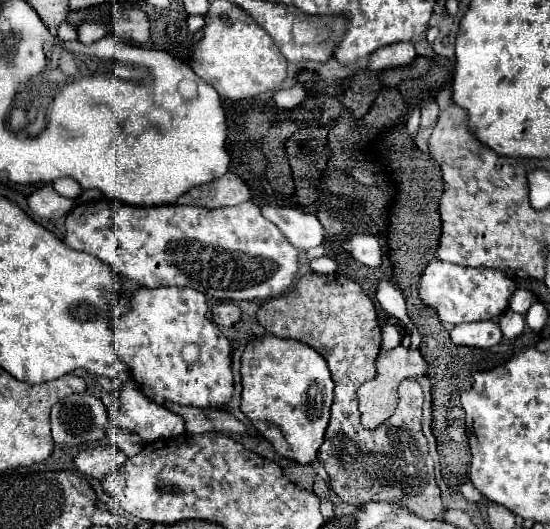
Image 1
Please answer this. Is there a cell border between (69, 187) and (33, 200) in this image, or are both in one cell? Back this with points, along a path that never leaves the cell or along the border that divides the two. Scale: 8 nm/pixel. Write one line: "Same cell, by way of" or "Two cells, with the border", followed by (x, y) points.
Two cells, with the border (52, 184), (54, 191), (56, 191), (58, 195), (63, 195), (64, 197), (69, 197), (76, 200)

